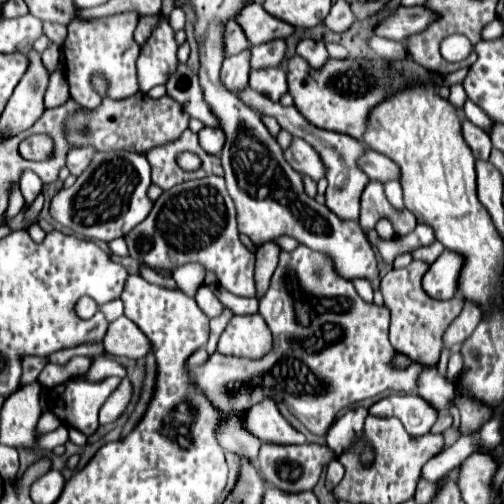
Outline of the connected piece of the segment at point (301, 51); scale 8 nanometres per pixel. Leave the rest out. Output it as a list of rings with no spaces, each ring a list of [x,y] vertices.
[[[300,40],[296,46],[296,54],[302,56],[314,70],[322,70],[324,64],[330,60],[324,42],[316,42],[316,40]]]

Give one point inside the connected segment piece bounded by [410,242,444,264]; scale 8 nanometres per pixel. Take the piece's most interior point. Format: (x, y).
(429, 253)

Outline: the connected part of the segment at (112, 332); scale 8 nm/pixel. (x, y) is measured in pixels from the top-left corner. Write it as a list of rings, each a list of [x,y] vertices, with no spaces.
[[[120,316],[108,326],[108,332],[104,336],[104,350],[118,358],[146,358],[152,352],[152,344],[146,338],[146,334],[126,316]]]

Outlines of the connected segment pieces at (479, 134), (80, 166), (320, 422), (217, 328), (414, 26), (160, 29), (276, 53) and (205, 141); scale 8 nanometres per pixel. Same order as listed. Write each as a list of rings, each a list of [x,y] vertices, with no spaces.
[[[464,120],[462,122],[462,134],[468,142],[468,146],[472,148],[472,154],[476,160],[488,160],[490,156],[490,150],[492,150],[492,144],[490,144],[490,138],[484,130],[480,130],[478,126],[474,126],[472,122]]]
[[[90,146],[70,150],[68,156],[66,156],[66,168],[70,170],[70,174],[72,174],[72,176],[80,176],[80,174],[84,172],[84,168],[88,166],[90,158],[94,156],[94,152],[96,152],[96,150],[90,148]]]
[[[298,246],[292,252],[280,252],[278,268],[272,276],[268,292],[260,298],[260,314],[266,320],[268,328],[274,334],[274,348],[270,354],[258,360],[236,358],[212,354],[210,360],[200,366],[196,374],[196,386],[222,410],[228,414],[230,424],[238,424],[236,416],[242,414],[248,406],[272,398],[284,402],[312,434],[322,436],[336,414],[360,400],[378,396],[382,392],[412,392],[418,388],[418,378],[426,364],[412,362],[406,368],[396,368],[392,362],[396,358],[394,348],[388,342],[388,322],[390,312],[386,306],[376,306],[374,302],[364,302],[354,290],[352,282],[342,278],[332,258],[310,250],[308,246]]]
[[[224,308],[224,312],[222,312],[220,316],[216,316],[216,318],[212,318],[212,320],[210,320],[210,340],[208,340],[208,344],[206,344],[208,354],[216,352],[218,338],[220,338],[220,334],[224,332],[224,328],[228,326],[228,322],[230,322],[230,318],[232,318],[232,316],[234,316],[234,314],[232,314],[228,308]]]
[[[400,6],[376,28],[376,34],[388,40],[406,40],[418,32],[424,32],[432,22],[436,22],[436,18],[438,14],[428,6]]]
[[[160,18],[150,38],[142,44],[140,56],[136,60],[140,92],[148,92],[158,84],[166,84],[168,76],[176,70],[176,42],[174,32],[166,18]]]
[[[272,40],[260,46],[252,46],[252,58],[250,58],[250,68],[252,70],[262,70],[262,68],[272,68],[278,66],[284,58],[286,44],[284,40]]]
[[[202,128],[198,132],[200,138],[200,146],[208,152],[208,154],[220,154],[224,148],[224,130],[222,128]]]

